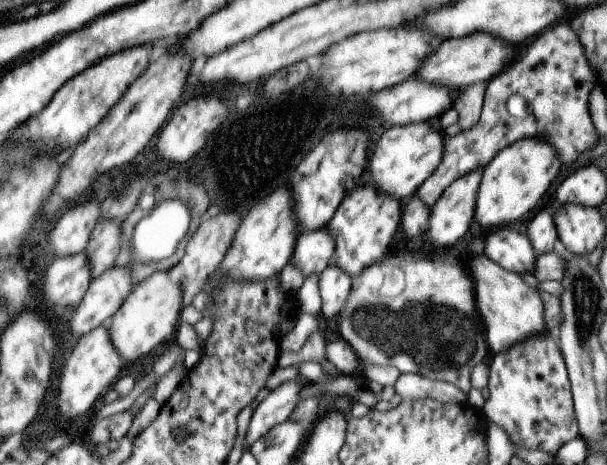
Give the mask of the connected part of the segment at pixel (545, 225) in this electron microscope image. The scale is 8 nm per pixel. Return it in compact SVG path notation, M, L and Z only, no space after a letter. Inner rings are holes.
M550 209L538 212L529 221L525 233L537 255L559 247Z

